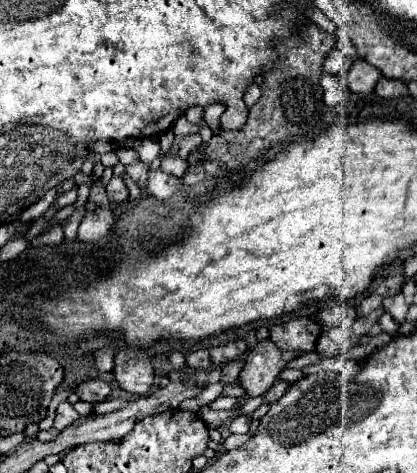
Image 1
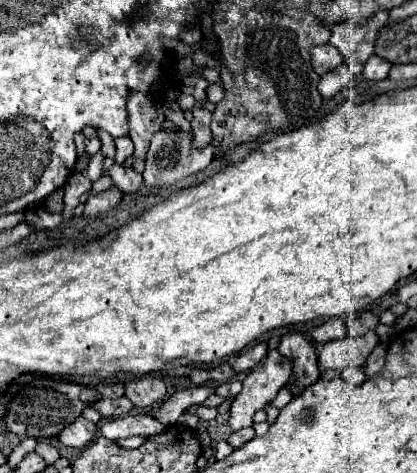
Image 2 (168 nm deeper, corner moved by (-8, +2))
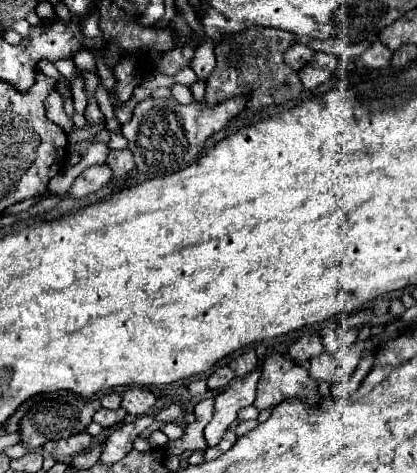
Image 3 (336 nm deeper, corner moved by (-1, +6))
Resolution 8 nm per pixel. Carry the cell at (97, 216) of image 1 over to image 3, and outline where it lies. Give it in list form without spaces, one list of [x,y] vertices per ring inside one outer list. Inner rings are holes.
[[[107,164],[89,166],[75,178],[73,186],[69,188],[69,194],[73,198],[85,198],[85,196],[97,192],[99,188],[103,188],[109,180],[111,180],[111,170]]]

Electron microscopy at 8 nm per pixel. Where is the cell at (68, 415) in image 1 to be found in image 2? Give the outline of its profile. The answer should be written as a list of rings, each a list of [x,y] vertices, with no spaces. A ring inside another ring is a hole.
[[[82,416],[82,418],[78,418],[76,422],[68,424],[68,426],[60,432],[58,440],[60,440],[64,446],[70,446],[70,448],[84,448],[84,446],[88,446],[88,444],[96,438],[96,432],[98,432],[98,424],[88,422],[88,420]]]

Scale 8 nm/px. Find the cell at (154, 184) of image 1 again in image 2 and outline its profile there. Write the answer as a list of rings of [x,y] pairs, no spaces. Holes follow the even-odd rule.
[[[158,130],[152,140],[150,140],[150,148],[148,148],[148,154],[156,154],[150,162],[146,162],[146,170],[144,170],[144,182],[146,186],[164,186],[164,184],[174,184],[182,178],[188,178],[188,176],[194,176],[196,172],[204,170],[208,164],[210,164],[210,156],[214,158],[214,146],[208,146],[204,150],[194,150],[190,146],[190,140],[192,140],[192,134],[186,134],[182,130],[174,130],[174,132],[164,132],[164,130]]]

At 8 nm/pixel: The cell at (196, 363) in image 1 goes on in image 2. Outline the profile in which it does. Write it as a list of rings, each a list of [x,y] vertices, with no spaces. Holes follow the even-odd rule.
[[[224,362],[224,364],[220,364],[220,366],[214,366],[214,368],[210,368],[208,370],[210,372],[210,378],[212,380],[216,380],[216,382],[226,382],[226,380],[230,380],[236,372]]]

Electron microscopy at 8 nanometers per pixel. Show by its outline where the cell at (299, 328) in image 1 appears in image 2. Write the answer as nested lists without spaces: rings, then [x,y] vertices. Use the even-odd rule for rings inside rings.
[[[286,332],[280,340],[278,350],[280,354],[292,358],[294,362],[294,376],[292,376],[294,396],[318,380],[320,368],[316,356],[316,342],[306,338],[302,332]]]

